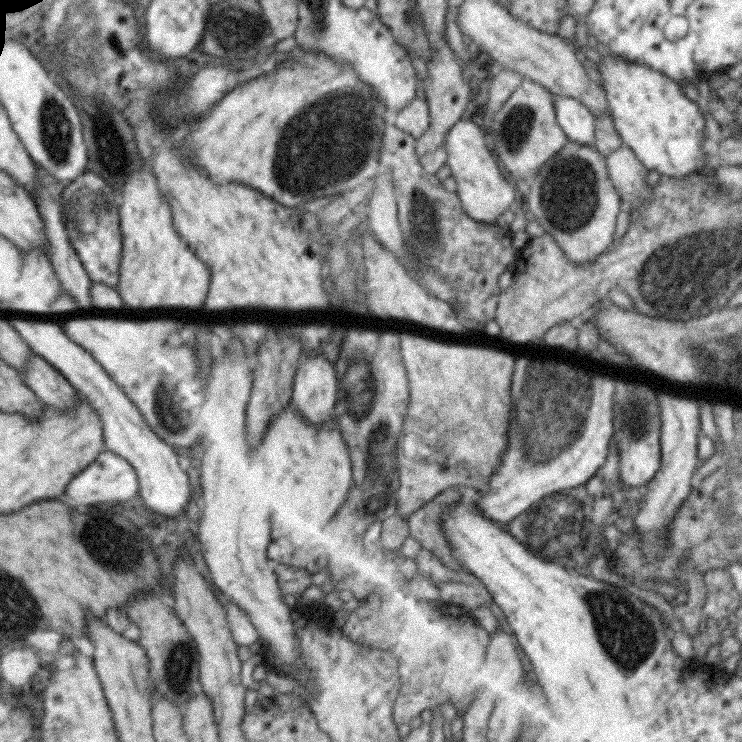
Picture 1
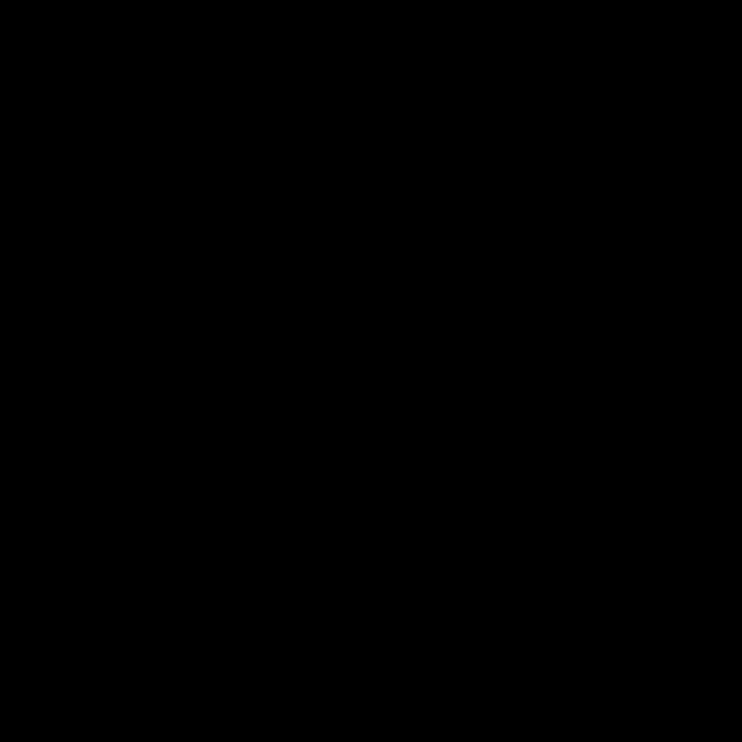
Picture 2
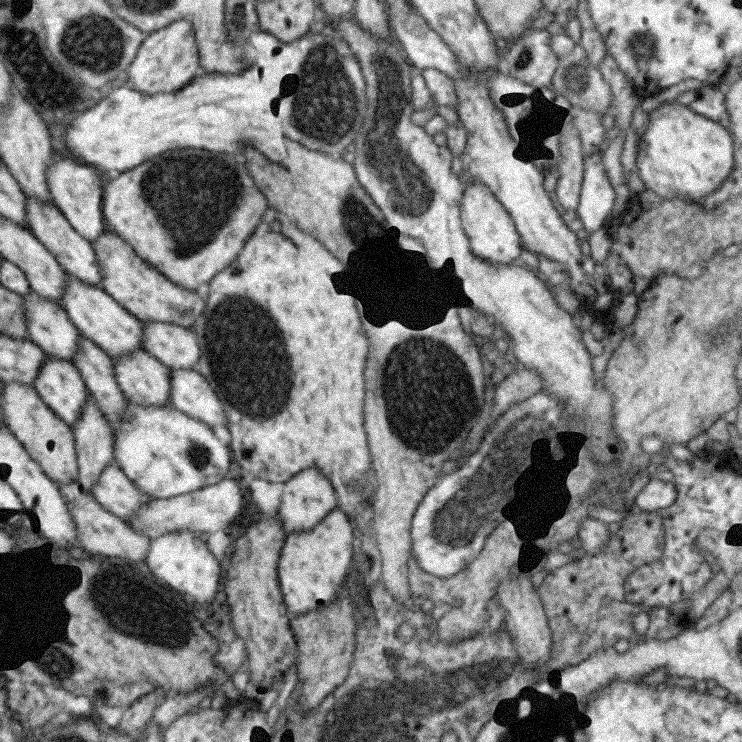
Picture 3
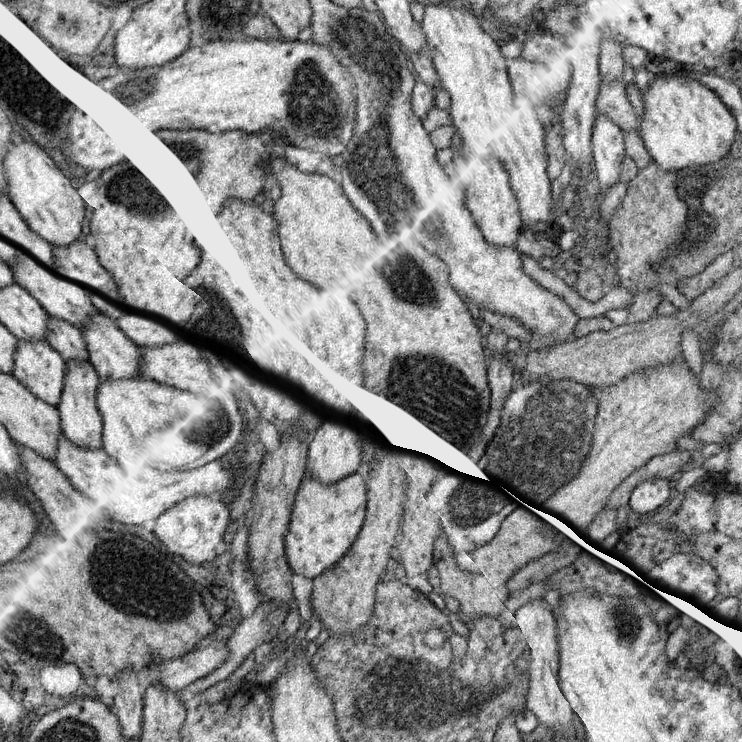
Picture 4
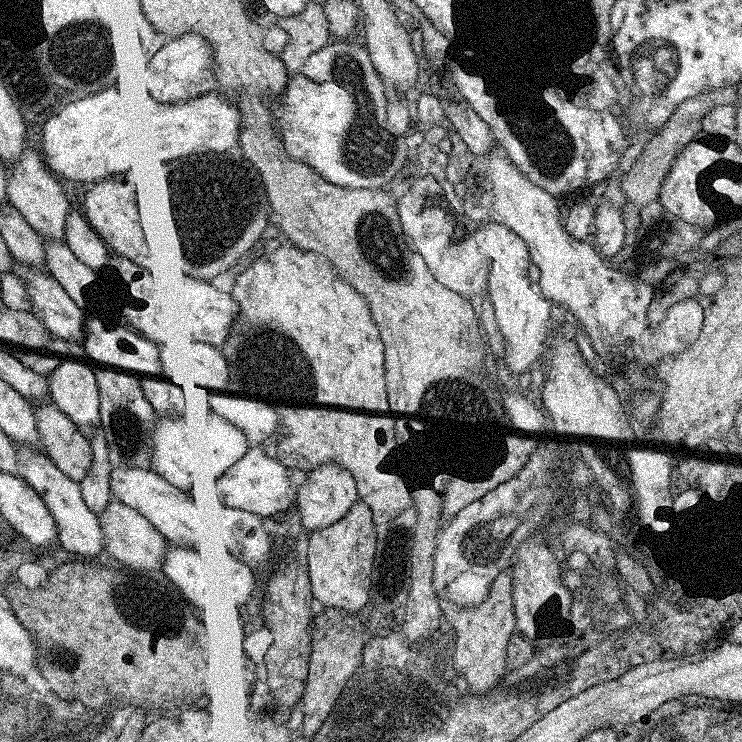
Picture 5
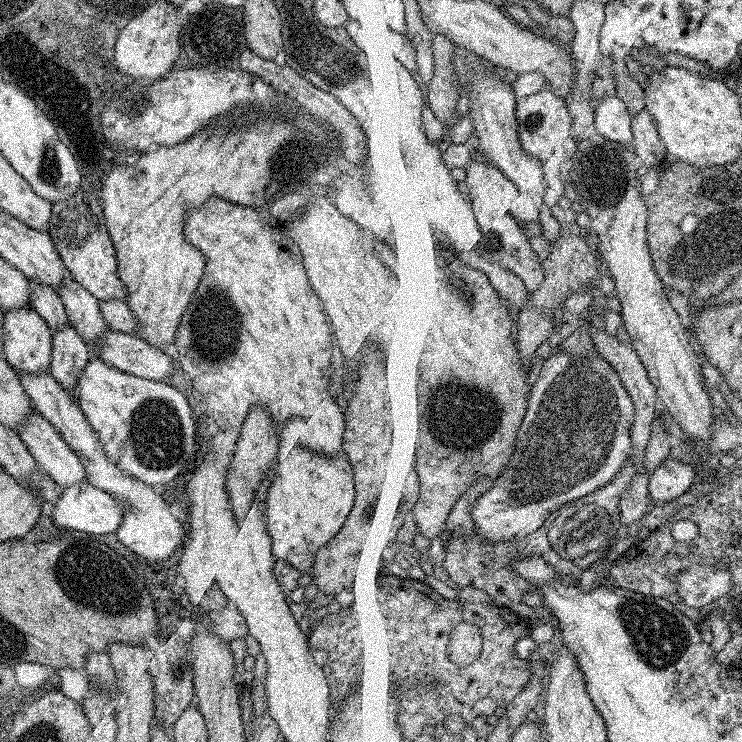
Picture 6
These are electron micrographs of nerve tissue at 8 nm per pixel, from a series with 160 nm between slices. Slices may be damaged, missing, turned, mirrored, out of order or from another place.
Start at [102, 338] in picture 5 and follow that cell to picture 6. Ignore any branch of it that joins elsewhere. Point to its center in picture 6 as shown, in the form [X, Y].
[31, 250]

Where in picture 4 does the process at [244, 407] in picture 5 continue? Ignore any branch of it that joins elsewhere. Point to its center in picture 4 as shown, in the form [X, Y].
[175, 363]

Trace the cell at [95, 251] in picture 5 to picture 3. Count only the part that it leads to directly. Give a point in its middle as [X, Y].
[75, 188]

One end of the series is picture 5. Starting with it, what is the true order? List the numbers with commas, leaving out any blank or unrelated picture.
5, 3, 4, 6, 1

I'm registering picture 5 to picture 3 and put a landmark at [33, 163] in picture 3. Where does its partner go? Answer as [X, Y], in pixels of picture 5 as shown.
[27, 169]

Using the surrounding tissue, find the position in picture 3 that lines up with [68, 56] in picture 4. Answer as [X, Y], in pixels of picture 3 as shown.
[89, 69]

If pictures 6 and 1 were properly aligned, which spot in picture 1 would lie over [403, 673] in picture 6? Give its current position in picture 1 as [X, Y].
[386, 683]

